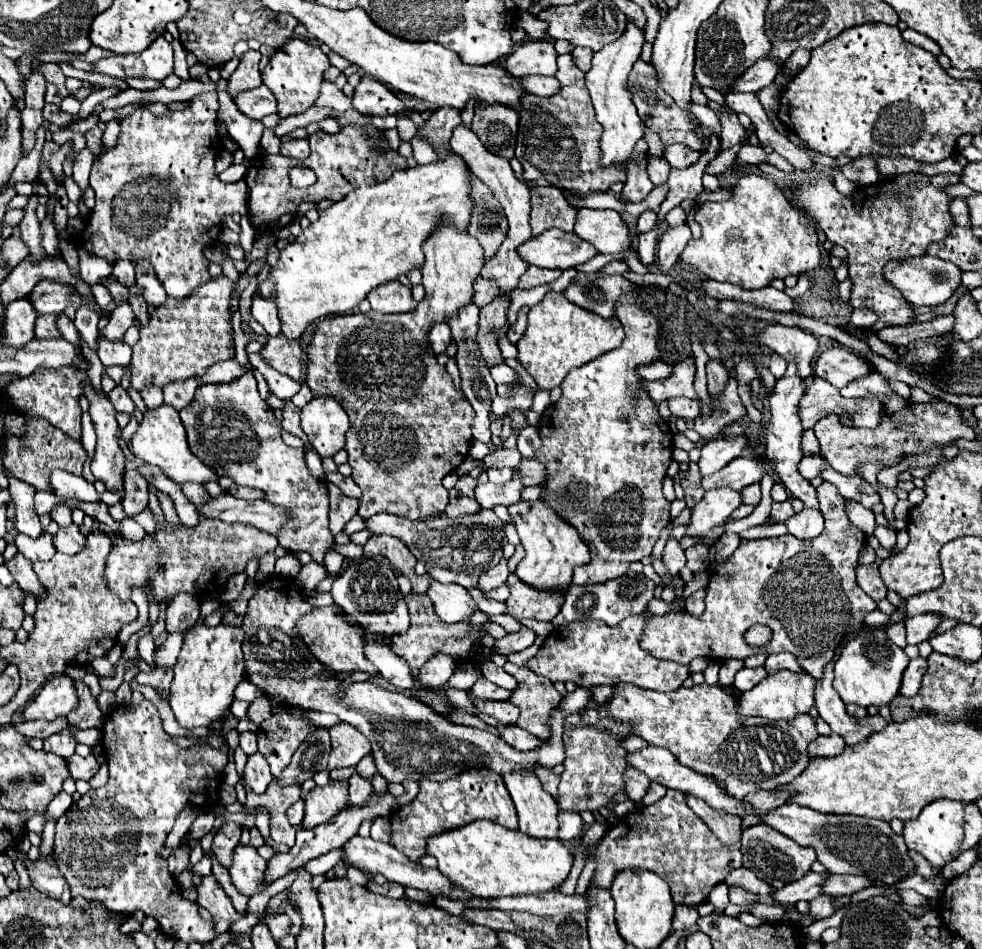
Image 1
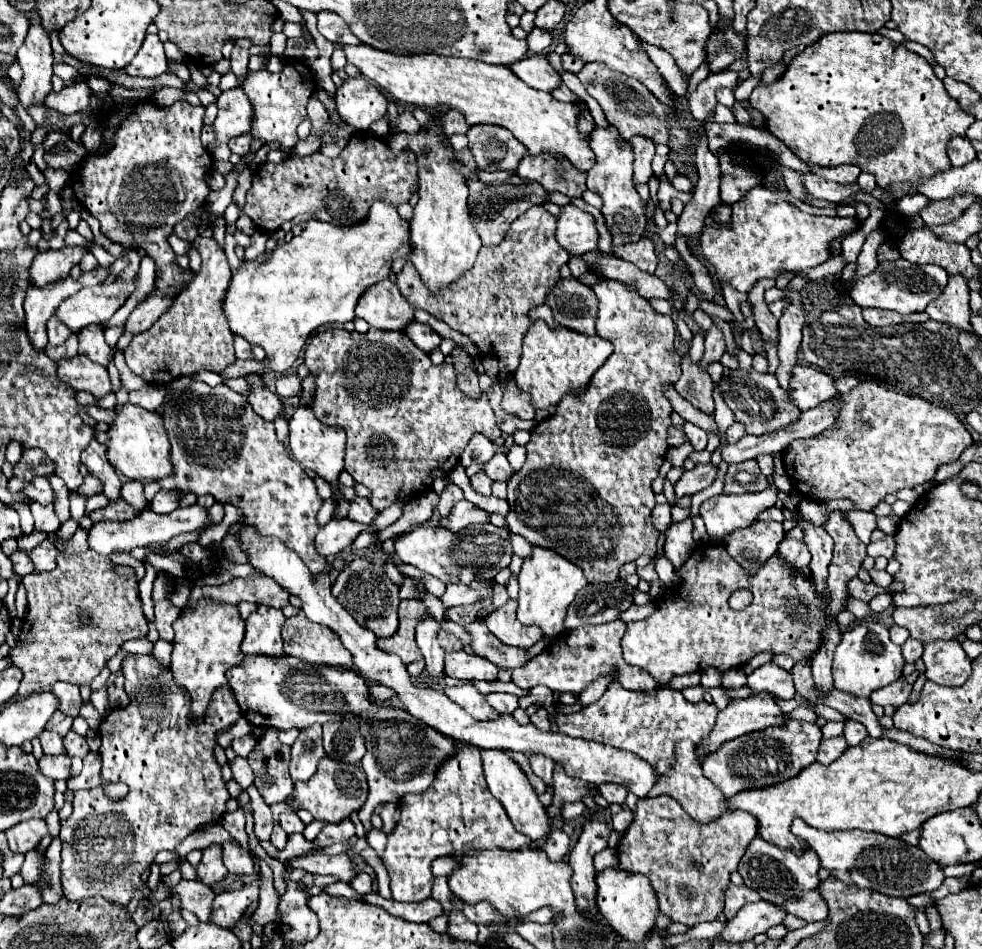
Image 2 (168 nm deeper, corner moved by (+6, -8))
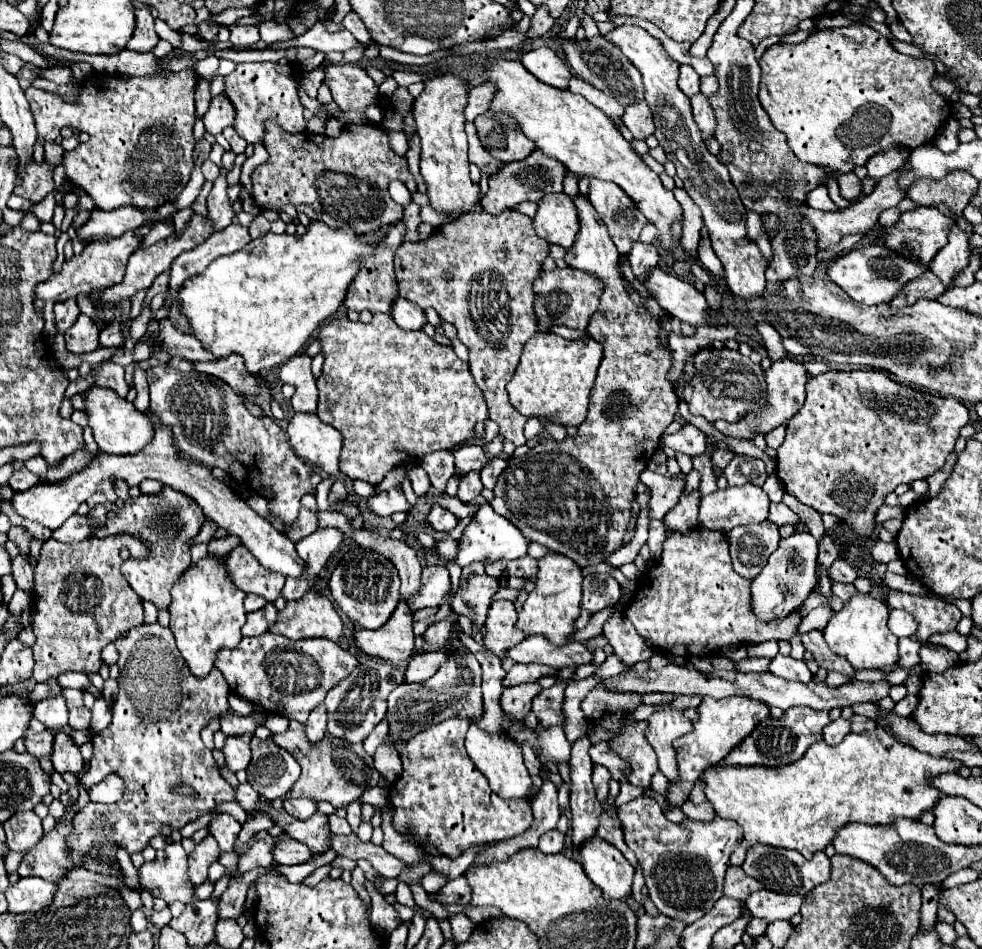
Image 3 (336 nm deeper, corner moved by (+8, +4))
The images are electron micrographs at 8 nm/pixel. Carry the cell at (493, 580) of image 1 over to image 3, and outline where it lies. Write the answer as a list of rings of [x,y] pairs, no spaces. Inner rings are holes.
[[[424,566],[422,570],[422,592],[410,602],[410,610],[440,606],[442,598],[452,590],[450,574],[444,566]]]

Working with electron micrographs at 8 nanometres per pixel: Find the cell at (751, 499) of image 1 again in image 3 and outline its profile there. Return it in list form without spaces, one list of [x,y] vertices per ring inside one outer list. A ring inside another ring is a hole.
[[[770,502],[768,520],[772,520],[778,526],[782,526],[782,524],[800,524],[800,518],[784,502],[778,502],[778,504]]]

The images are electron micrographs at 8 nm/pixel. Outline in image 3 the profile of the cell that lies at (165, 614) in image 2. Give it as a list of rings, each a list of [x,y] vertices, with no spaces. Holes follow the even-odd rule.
[[[170,486],[164,488],[160,496],[148,496],[140,494],[134,500],[128,500],[122,508],[108,512],[108,522],[104,530],[98,530],[96,536],[112,536],[116,532],[130,532],[136,536],[142,536],[144,540],[150,542],[152,552],[146,560],[136,560],[130,557],[122,564],[122,574],[130,582],[132,590],[142,598],[154,602],[158,610],[164,610],[170,606],[170,590],[172,586],[180,580],[180,576],[190,568],[190,546],[188,540],[194,538],[204,524],[206,516],[190,500],[190,496],[172,490]]]

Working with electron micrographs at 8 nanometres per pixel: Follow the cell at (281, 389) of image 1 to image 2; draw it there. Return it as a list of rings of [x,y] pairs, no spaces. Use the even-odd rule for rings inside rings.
[[[236,359],[233,364],[230,364],[230,366],[224,368],[224,370],[220,370],[218,374],[220,374],[222,378],[230,380],[230,378],[246,376],[246,374],[252,374],[252,372],[260,372],[260,374],[264,374],[264,372],[266,372],[266,366],[268,366],[268,360],[258,361],[256,359]]]

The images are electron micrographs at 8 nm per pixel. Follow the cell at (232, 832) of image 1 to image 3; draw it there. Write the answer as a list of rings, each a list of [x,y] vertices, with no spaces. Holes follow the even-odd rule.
[[[206,836],[190,854],[188,854],[188,874],[192,884],[202,884],[208,878],[208,868],[212,862],[216,862],[220,856],[218,842],[214,836]]]

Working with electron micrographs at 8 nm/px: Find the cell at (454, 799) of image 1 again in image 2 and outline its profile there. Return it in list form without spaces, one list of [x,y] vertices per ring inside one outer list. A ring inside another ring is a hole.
[[[456,742],[454,746],[456,754],[440,764],[430,788],[420,794],[406,794],[398,802],[402,818],[394,832],[388,836],[388,846],[384,852],[392,898],[398,902],[422,902],[430,898],[430,864],[434,858],[446,854],[460,856],[474,848],[520,850],[532,842],[528,836],[516,832],[500,802],[488,792],[480,768],[480,748],[464,742]]]

